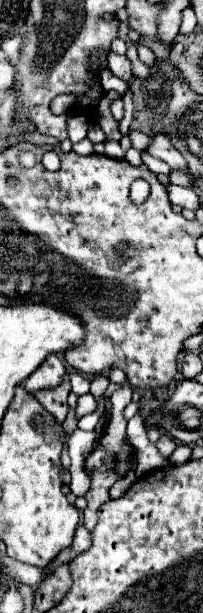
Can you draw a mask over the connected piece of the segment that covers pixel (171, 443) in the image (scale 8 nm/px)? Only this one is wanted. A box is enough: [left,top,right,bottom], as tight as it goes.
[157,434,177,458]

